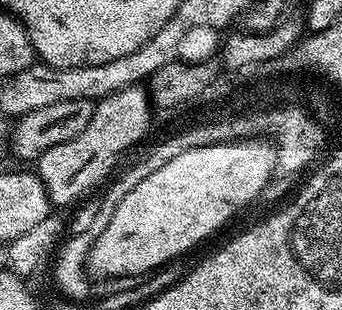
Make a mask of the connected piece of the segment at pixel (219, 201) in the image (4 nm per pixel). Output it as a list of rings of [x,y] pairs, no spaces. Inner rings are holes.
[[[246,138],[239,142],[216,142],[211,146],[190,148],[190,152],[182,152],[182,156],[170,160],[170,164],[162,164],[158,172],[150,172],[142,184],[130,188],[130,192],[122,196],[122,204],[118,204],[114,216],[110,216],[110,224],[106,224],[104,231],[92,241],[87,269],[100,280],[136,278],[194,249],[203,238],[226,225],[243,206],[250,205],[267,188],[276,170],[276,153],[277,147],[271,141]]]

